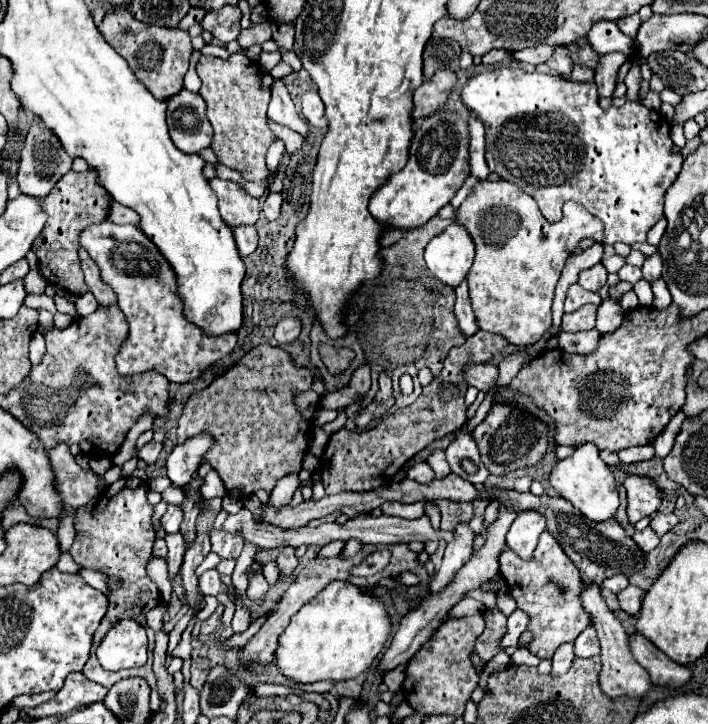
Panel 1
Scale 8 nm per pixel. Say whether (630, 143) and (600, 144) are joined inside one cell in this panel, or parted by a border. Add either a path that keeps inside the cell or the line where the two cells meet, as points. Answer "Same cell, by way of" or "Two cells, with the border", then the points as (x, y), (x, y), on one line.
Same cell, by way of (621, 150)

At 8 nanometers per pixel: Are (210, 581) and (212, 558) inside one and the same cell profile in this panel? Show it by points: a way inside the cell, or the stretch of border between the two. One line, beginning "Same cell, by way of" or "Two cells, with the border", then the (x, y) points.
Two cells, with the border (198, 579), (205, 572), (207, 572), (207, 570), (211, 570), (211, 568), (216, 568)

